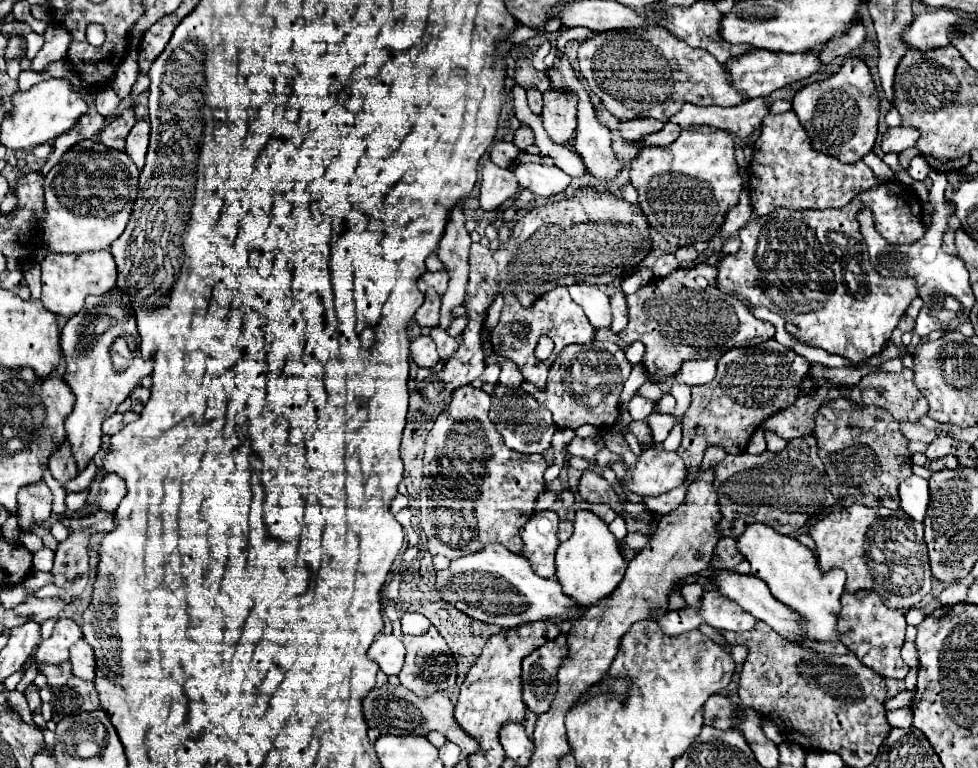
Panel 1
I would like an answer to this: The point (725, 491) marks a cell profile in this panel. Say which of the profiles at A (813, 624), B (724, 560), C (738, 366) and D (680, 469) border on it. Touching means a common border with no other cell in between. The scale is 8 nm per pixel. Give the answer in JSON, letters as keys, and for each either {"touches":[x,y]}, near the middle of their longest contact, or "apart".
{"A":{"touches":[764,524]},"B":{"touches":[728,536]},"C":{"touches":[736,453]},"D":"apart"}

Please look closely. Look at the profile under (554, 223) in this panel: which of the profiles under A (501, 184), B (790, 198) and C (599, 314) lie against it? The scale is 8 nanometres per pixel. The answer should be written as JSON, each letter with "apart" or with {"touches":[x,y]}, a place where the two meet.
{"A":"apart","B":"apart","C":{"touches":[578,282]}}

